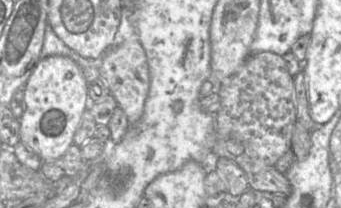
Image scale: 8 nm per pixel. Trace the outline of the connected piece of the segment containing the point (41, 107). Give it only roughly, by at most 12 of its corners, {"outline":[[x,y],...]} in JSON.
{"outline":[[67,56],[39,58],[24,86],[19,140],[61,158],[86,109]]}

